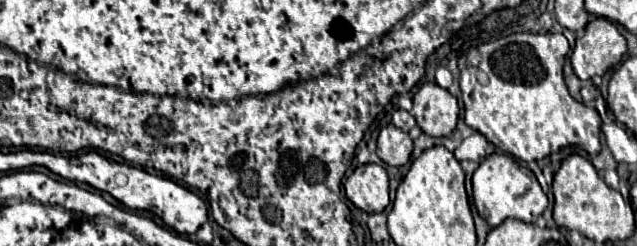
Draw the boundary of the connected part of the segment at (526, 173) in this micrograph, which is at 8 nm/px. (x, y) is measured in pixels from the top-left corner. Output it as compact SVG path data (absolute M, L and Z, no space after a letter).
M492 154L476 168L472 176L472 196L478 214L492 228L500 226L506 218L516 218L534 224L548 206L548 196L540 188L536 176L522 162L508 154Z

